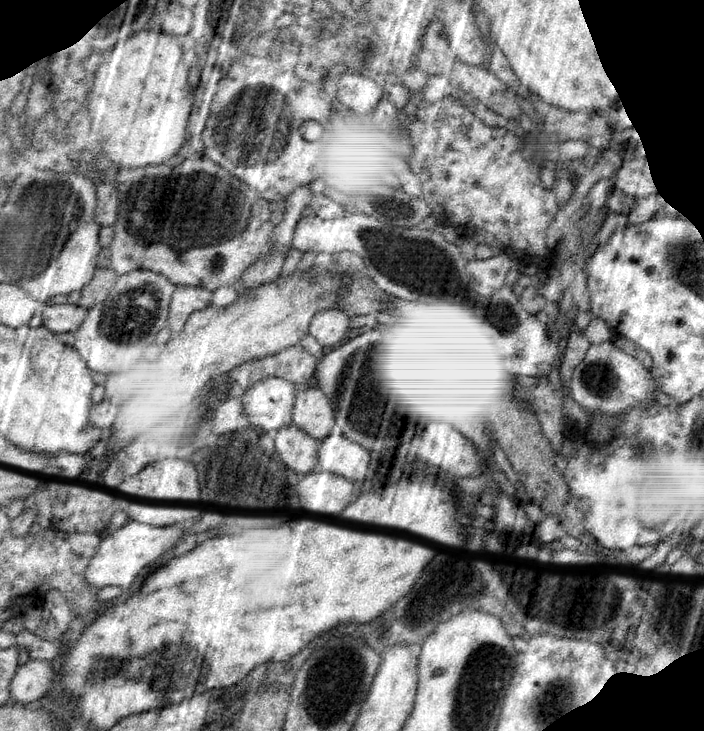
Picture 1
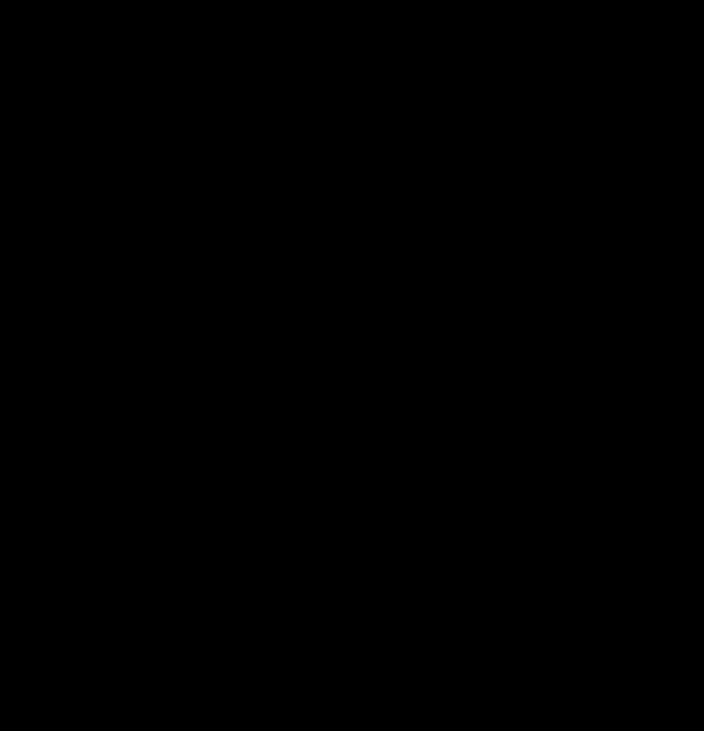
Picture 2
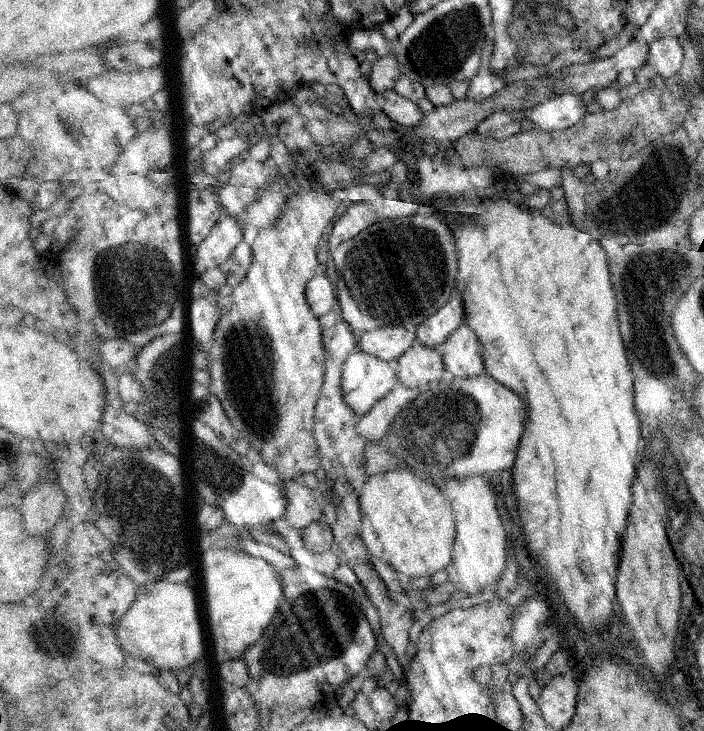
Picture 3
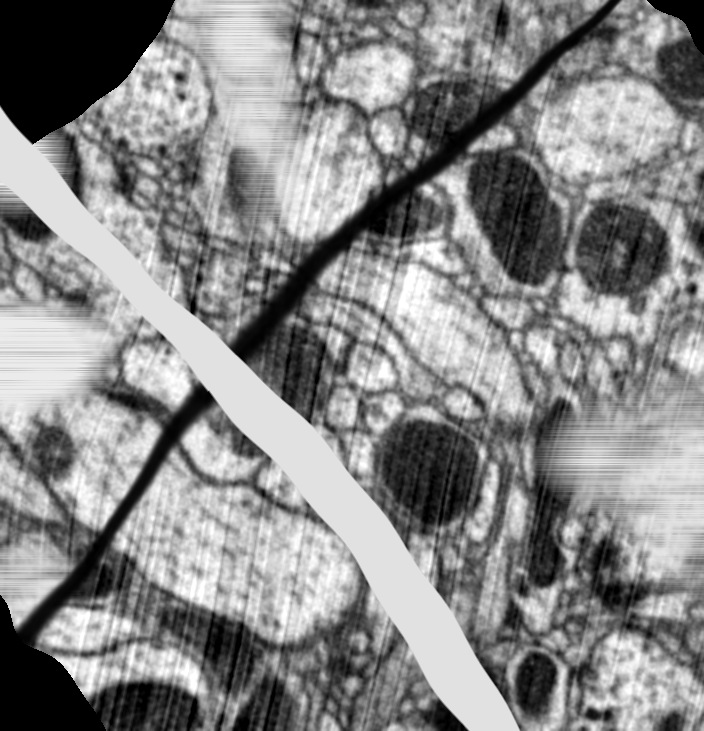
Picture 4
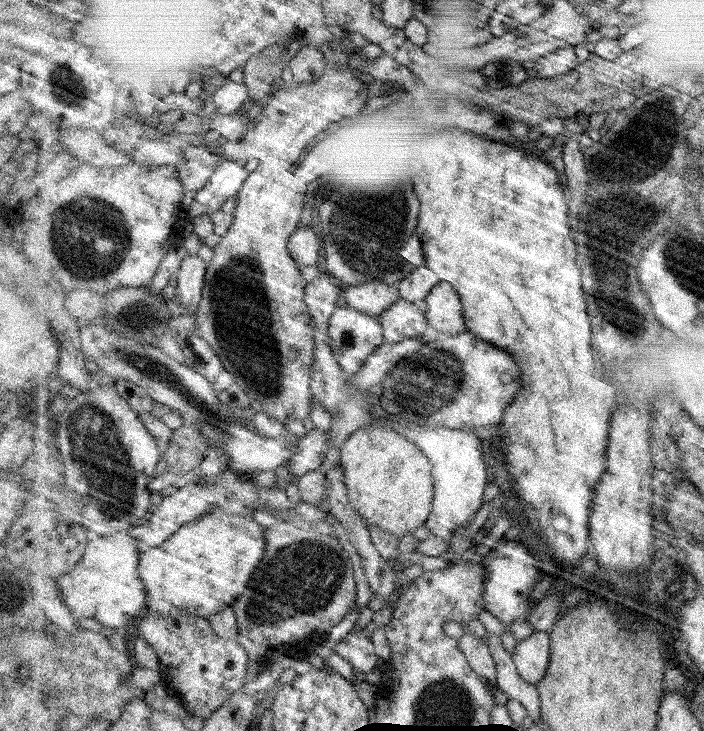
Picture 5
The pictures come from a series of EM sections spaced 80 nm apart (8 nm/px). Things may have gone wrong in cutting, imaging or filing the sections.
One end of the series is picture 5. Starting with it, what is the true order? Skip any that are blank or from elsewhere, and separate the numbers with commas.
5, 3, 4, 1

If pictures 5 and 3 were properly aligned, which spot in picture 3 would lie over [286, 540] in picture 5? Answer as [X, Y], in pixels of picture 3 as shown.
[297, 586]

